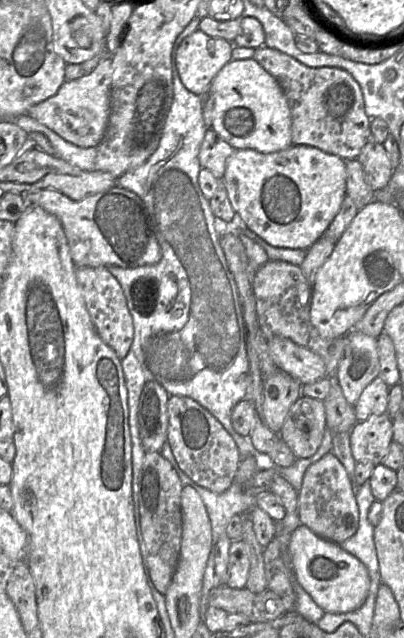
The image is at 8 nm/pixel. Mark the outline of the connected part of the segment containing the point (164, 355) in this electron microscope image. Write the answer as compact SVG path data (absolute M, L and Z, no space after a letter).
M195 16L173 44L173 101L157 149L142 165L117 179L117 186L134 192L146 205L162 257L152 265L106 268L117 279L126 297L134 327L130 349L134 352L146 381L156 381L169 395L190 397L207 409L231 435L239 451L238 470L232 485L224 493L216 494L196 484L180 469L168 441L160 450L160 454L176 470L183 486L191 486L198 492L210 519L212 547L200 597L200 622L204 622L206 611L210 607L209 595L215 587L216 544L225 533L231 518L248 513L255 506L255 498L258 497L246 493L246 483L257 473L255 449L249 437L239 435L231 422L234 406L246 397L250 383L250 367L239 293L220 245L220 234L241 233L239 238L253 271L257 271L269 260L281 260L301 266L307 250L279 248L268 244L253 231L245 228L237 213L228 224L216 219L209 200L200 189L199 150L209 127L203 119L201 96L186 89L176 65L179 45L198 29L200 20Z

